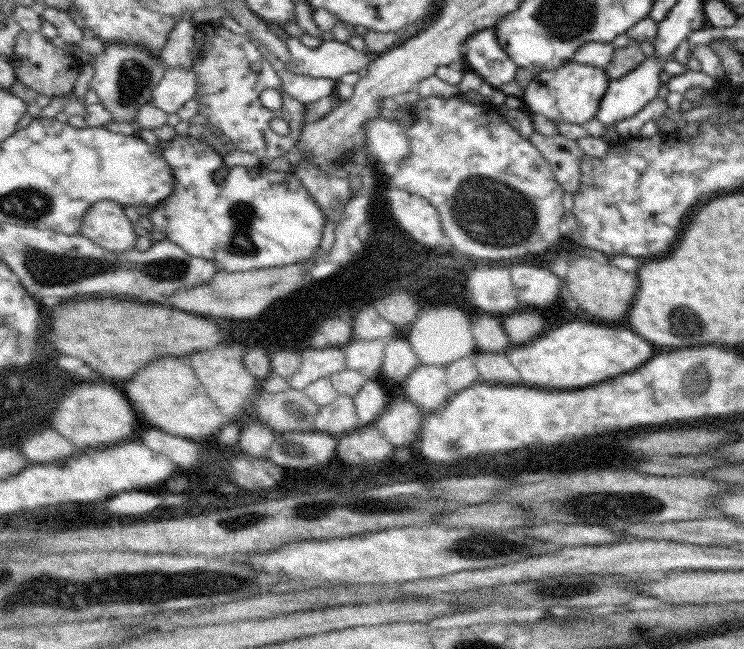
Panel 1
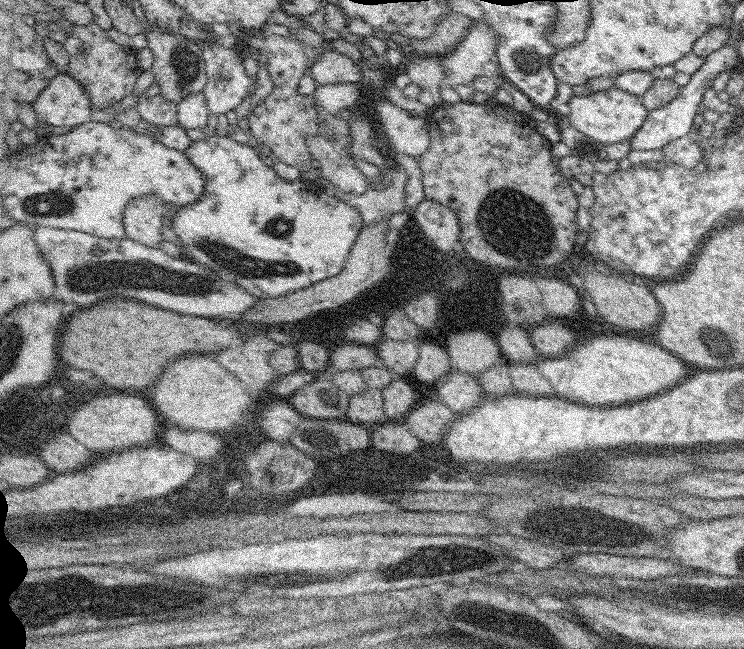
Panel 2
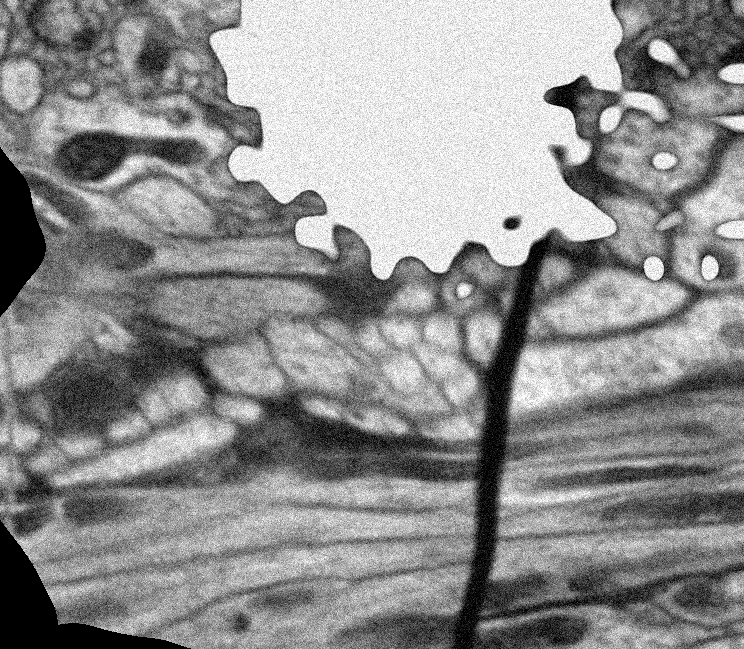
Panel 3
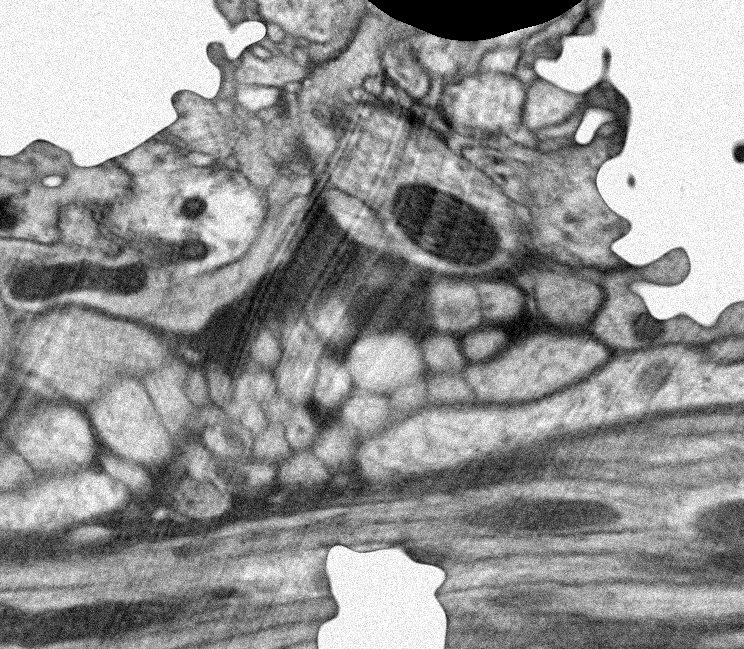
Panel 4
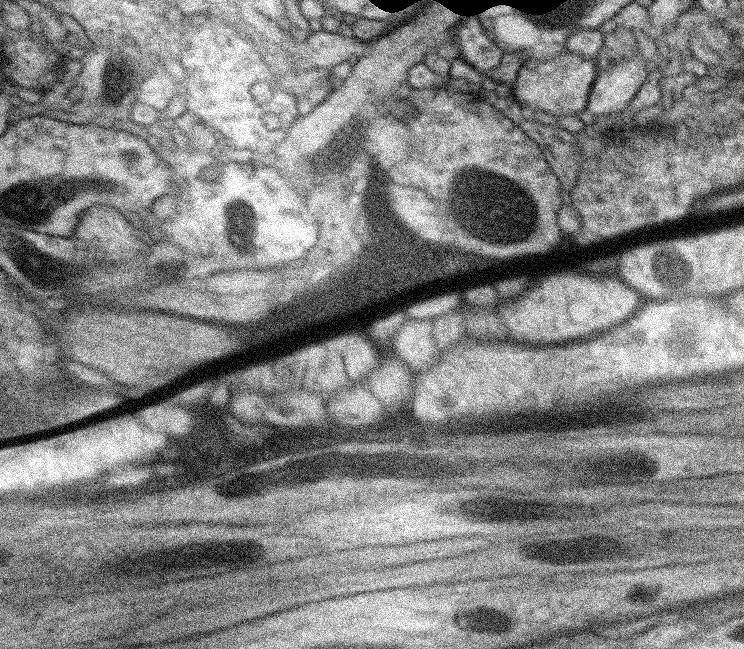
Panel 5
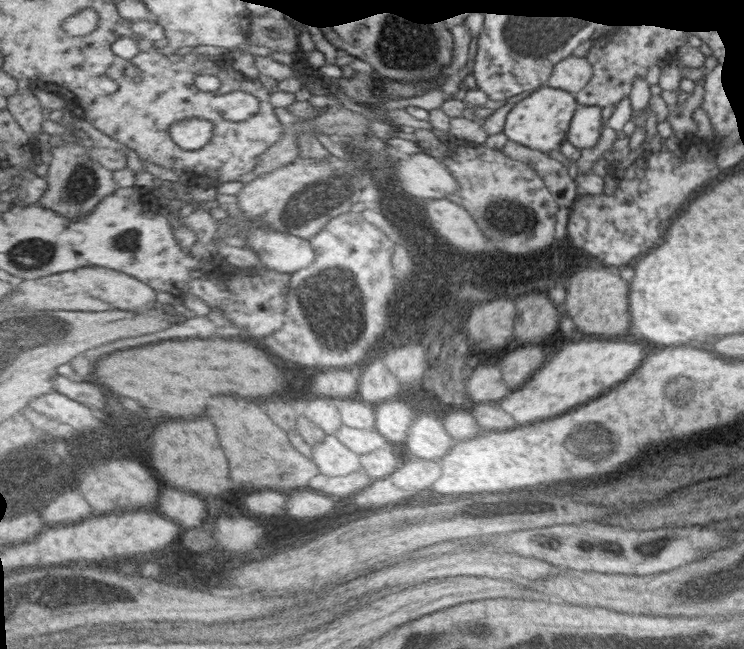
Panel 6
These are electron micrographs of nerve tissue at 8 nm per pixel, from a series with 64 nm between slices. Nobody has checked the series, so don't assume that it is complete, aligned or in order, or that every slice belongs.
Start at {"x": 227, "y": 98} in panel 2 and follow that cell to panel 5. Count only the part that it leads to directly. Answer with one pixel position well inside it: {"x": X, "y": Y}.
{"x": 157, "y": 91}

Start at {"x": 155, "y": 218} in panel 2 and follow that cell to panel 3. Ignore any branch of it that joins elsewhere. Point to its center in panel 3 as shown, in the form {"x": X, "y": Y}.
{"x": 173, "y": 208}

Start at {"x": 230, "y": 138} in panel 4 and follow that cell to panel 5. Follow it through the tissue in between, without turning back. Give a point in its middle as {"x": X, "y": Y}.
{"x": 219, "y": 67}

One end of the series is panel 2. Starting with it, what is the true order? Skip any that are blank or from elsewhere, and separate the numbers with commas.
2, 4, 1, 5, 3, 6

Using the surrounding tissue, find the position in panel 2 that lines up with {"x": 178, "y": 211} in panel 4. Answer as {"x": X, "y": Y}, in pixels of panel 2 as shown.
{"x": 262, "y": 231}

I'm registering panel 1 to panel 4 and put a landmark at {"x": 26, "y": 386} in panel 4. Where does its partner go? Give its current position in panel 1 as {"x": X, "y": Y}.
{"x": 53, "y": 362}

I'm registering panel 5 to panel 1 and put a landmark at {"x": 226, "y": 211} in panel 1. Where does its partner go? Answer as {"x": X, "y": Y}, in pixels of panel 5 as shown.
{"x": 222, "y": 209}

